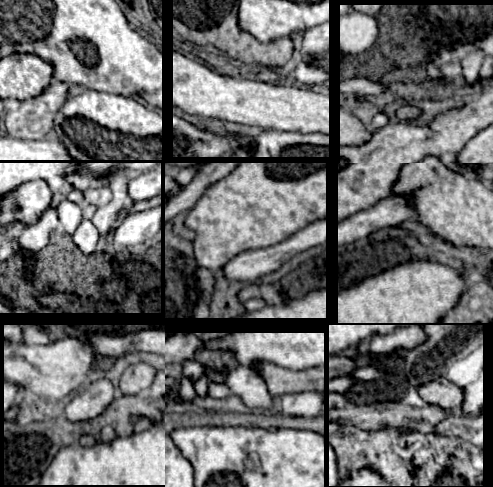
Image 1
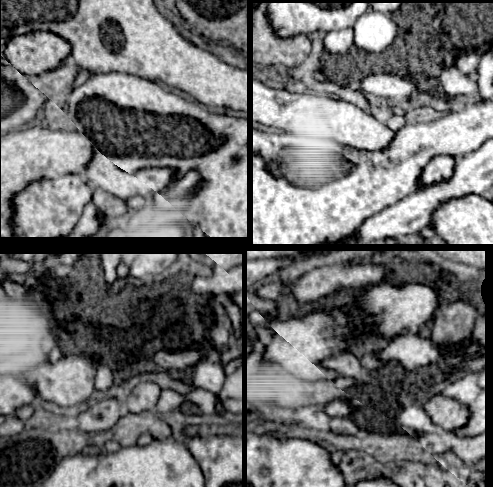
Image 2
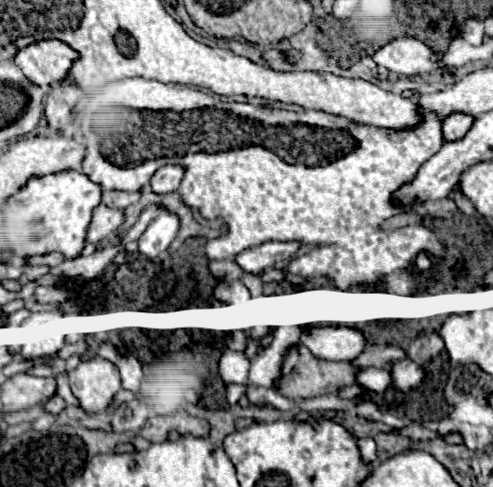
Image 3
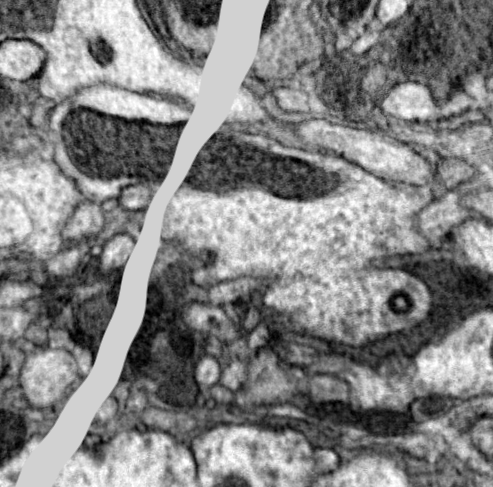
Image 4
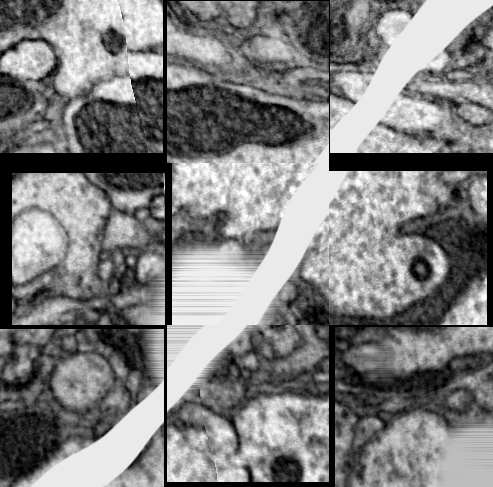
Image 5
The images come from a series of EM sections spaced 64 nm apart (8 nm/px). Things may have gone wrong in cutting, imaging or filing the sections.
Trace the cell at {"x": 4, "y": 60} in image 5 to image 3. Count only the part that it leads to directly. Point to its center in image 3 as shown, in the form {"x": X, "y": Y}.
{"x": 46, "y": 62}

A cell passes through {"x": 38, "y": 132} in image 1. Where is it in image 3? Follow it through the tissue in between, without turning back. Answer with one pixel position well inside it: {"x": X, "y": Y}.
{"x": 60, "y": 108}

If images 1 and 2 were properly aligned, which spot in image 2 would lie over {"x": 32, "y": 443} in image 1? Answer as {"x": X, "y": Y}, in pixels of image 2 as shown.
{"x": 36, "y": 450}

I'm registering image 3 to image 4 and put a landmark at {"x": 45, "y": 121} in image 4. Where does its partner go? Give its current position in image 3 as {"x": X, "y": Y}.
{"x": 74, "y": 127}

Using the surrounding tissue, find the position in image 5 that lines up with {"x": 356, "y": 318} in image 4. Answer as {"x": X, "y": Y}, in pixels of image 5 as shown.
{"x": 383, "y": 291}

